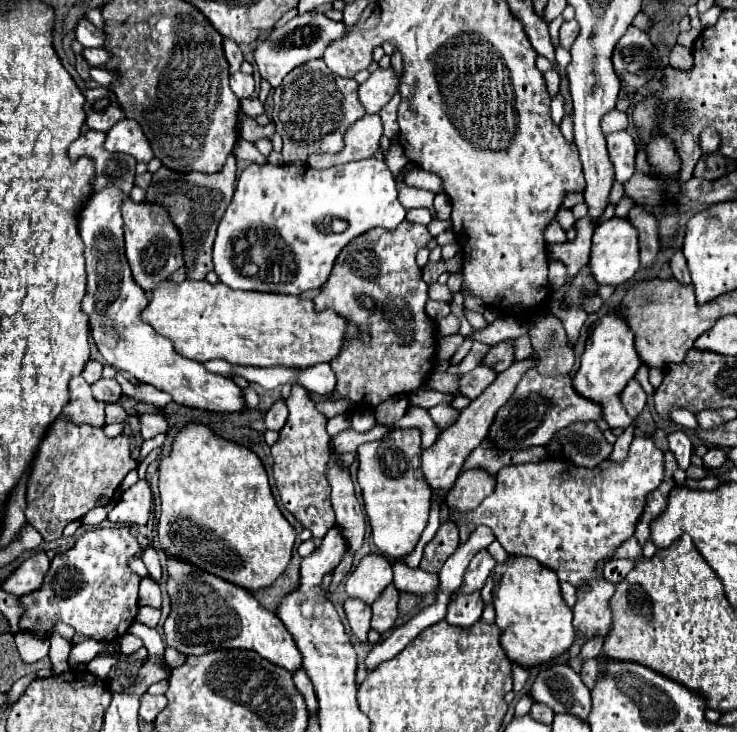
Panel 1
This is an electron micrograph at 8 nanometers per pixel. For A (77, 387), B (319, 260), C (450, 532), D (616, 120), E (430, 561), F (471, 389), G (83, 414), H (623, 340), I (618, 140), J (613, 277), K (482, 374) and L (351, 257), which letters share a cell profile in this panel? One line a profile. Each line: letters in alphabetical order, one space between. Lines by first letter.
A G
B
C E
D
F K
H
I
J
L

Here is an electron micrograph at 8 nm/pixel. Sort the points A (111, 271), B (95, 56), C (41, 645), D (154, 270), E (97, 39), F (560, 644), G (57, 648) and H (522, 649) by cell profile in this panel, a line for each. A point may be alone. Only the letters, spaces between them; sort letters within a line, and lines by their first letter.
A
B
C
D
E
F H
G

